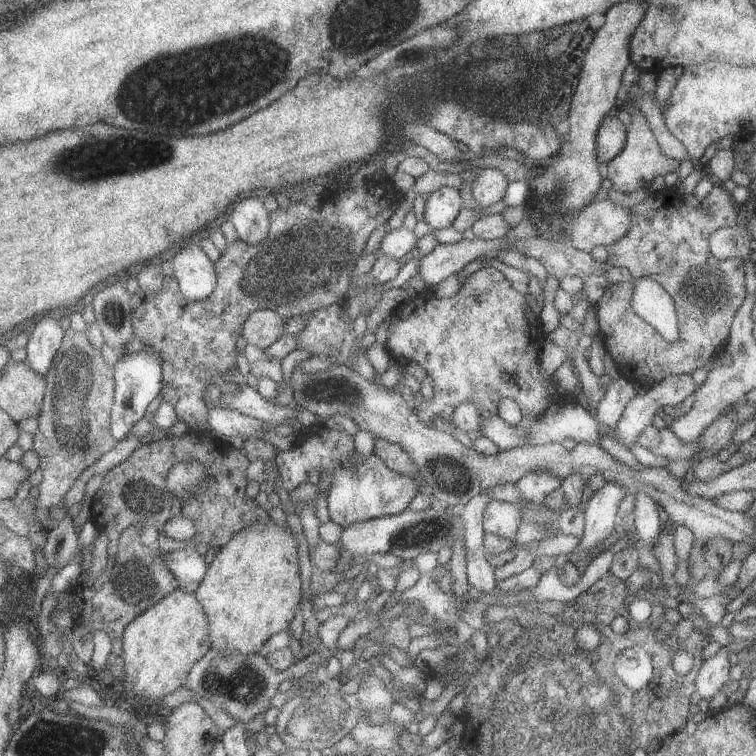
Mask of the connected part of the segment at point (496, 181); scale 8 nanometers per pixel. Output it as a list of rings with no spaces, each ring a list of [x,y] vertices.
[[[483,169],[470,184],[474,200],[486,211],[488,206],[500,202],[508,186],[507,174],[500,169]]]

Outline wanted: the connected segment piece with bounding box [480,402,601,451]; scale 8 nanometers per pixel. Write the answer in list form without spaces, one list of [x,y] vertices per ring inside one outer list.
[[[570,402],[566,406],[558,406],[552,403],[549,410],[540,418],[524,419],[518,427],[509,426],[497,415],[490,419],[481,418],[481,435],[485,435],[493,441],[501,451],[525,445],[546,445],[547,443],[562,443],[565,439],[573,439],[576,443],[591,443],[600,445],[601,436],[599,426],[594,417],[590,416],[587,410],[576,402]]]

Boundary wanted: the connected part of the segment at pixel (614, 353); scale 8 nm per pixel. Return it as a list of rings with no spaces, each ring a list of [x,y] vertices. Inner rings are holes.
[[[714,188],[712,195],[701,201],[700,207],[692,207],[686,204],[682,195],[675,190],[654,191],[648,190],[648,194],[640,204],[632,206],[632,227],[628,233],[618,242],[607,248],[608,264],[612,267],[625,267],[630,270],[632,279],[638,281],[644,277],[657,281],[673,297],[676,313],[679,317],[681,336],[676,343],[668,343],[646,320],[643,320],[633,308],[633,293],[635,284],[628,282],[624,286],[624,292],[614,292],[602,296],[597,302],[597,319],[600,323],[600,332],[603,343],[620,372],[632,381],[633,370],[638,370],[638,378],[646,386],[660,383],[672,375],[692,375],[696,369],[700,369],[718,356],[727,346],[731,332],[731,324],[738,313],[740,306],[747,298],[751,285],[745,283],[745,265],[739,259],[716,259],[710,251],[708,238],[711,233],[723,227],[732,227],[737,224],[739,208],[735,206],[731,195],[722,188]]]

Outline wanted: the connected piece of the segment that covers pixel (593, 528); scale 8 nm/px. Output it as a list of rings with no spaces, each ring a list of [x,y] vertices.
[[[607,481],[603,488],[595,491],[594,496],[586,504],[586,510],[584,510],[584,522],[586,524],[584,535],[580,544],[568,555],[568,561],[575,565],[580,557],[591,553],[599,543],[602,543],[613,532],[616,521],[619,520],[617,517],[619,505],[625,495],[627,495],[625,488],[615,481]]]

